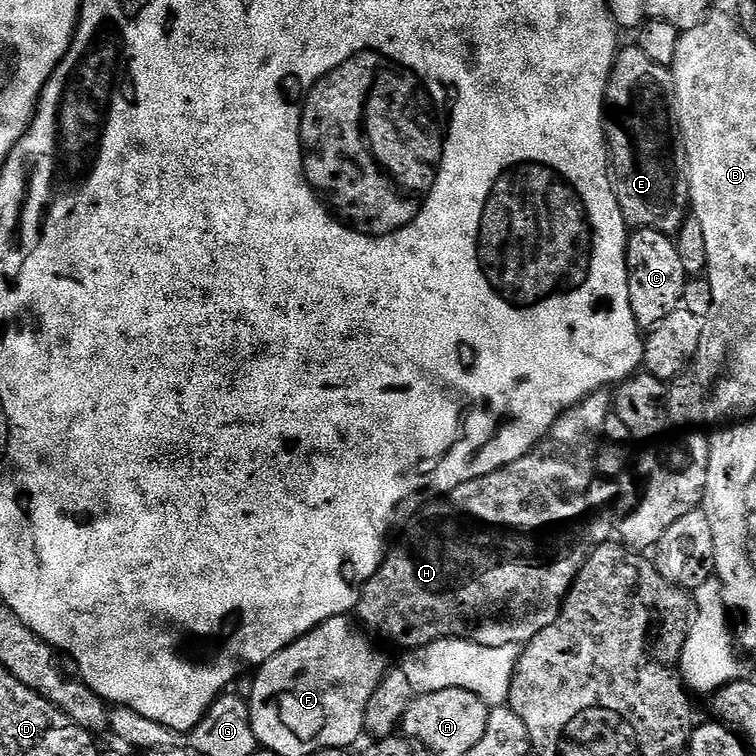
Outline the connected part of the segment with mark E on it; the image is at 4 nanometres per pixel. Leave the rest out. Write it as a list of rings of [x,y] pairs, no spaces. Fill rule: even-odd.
[[[639,46],[619,49],[616,65],[612,67],[612,74],[608,77],[608,91],[606,93],[606,139],[608,142],[608,155],[610,157],[610,175],[616,189],[616,201],[624,215],[625,224],[633,229],[649,228],[675,234],[680,231],[685,220],[690,215],[690,201],[688,198],[688,160],[682,155],[681,145],[678,143],[678,121],[674,115],[674,97],[672,94],[672,73],[667,67],[654,58],[650,58]]]

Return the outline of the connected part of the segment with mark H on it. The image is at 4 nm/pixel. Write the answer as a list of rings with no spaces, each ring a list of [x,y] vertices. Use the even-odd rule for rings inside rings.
[[[611,391],[591,392],[582,402],[578,402],[572,408],[567,408],[556,419],[551,430],[527,454],[518,458],[518,462],[510,462],[510,466],[502,466],[482,478],[474,478],[449,492],[439,502],[433,503],[431,505],[432,513],[429,516],[421,515],[419,517],[420,524],[413,523],[403,529],[405,532],[404,537],[400,540],[400,545],[397,548],[395,545],[385,555],[380,569],[360,589],[360,600],[355,607],[355,611],[360,612],[359,623],[373,633],[381,632],[382,635],[389,636],[398,647],[404,648],[403,650],[426,647],[435,640],[449,638],[469,640],[478,646],[490,646],[491,648],[494,646],[523,646],[529,640],[534,639],[539,632],[546,630],[546,626],[550,626],[550,622],[554,622],[558,618],[560,605],[568,596],[568,591],[571,590],[572,583],[575,582],[576,575],[580,572],[580,567],[584,565],[586,559],[586,547],[584,548],[586,536],[582,531],[580,515],[583,512],[585,515],[589,511],[588,491],[598,472],[597,453],[602,447],[603,426],[606,424],[607,416],[613,412],[614,396]]]

